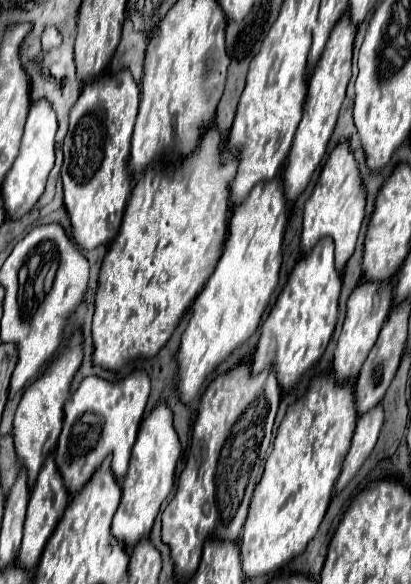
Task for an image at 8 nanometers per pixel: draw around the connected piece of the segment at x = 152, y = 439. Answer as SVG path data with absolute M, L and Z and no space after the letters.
M157 404L139 428L137 442L133 446L133 454L129 462L129 472L123 480L121 504L115 512L113 526L111 526L113 536L119 538L119 542L123 542L125 546L133 548L135 542L149 536L153 522L161 510L161 504L173 490L173 484L175 484L173 476L175 476L179 454L181 454L181 444L173 428L173 414L167 404Z

